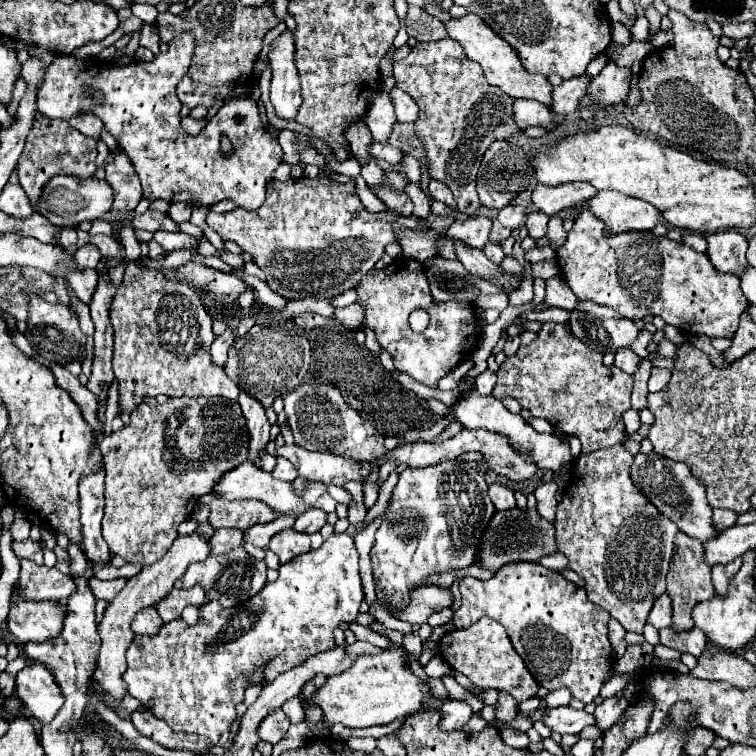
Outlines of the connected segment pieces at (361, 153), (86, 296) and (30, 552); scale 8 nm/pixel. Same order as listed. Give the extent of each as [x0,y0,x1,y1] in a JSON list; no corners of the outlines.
[[343,119,373,165],[67,267,97,303],[11,539,43,563]]

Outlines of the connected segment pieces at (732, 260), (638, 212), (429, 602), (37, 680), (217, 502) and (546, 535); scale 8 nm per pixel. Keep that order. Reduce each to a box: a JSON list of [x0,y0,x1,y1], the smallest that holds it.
[[705,231,747,275],[557,191,661,237],[395,587,453,625],[15,663,63,725],[209,499,277,531],[477,503,555,569]]

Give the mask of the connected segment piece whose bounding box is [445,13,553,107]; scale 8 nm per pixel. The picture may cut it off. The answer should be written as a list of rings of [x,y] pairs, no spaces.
[[[467,13],[459,19],[449,19],[445,23],[445,27],[449,31],[449,37],[455,39],[457,43],[461,43],[465,55],[483,67],[489,85],[499,87],[503,93],[507,93],[513,99],[535,99],[547,107],[551,105],[551,89],[553,89],[551,83],[543,75],[533,75],[529,71],[525,71],[525,67],[521,65],[513,47],[509,47],[507,41],[503,41],[491,27],[487,27],[485,21],[481,21],[481,17]]]

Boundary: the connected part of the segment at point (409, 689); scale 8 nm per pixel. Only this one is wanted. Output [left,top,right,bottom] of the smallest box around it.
[307,640,431,727]

